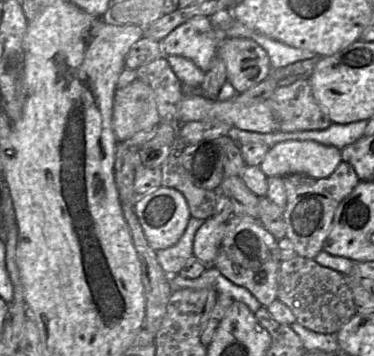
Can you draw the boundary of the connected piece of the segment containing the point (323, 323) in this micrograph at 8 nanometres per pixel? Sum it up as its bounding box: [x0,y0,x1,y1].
[277,255,356,334]

